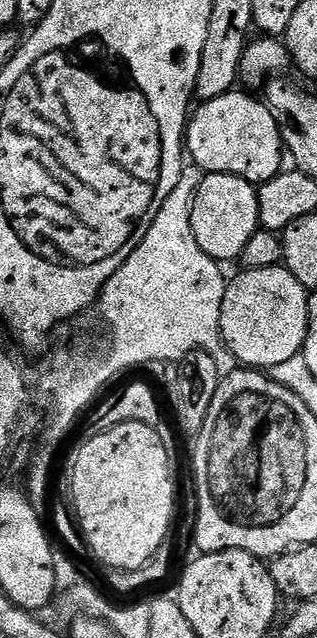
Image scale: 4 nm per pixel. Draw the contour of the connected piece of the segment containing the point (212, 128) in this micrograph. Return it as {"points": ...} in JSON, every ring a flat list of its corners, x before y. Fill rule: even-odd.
{"points":[[235,90,224,94,220,98,212,98,201,105,202,109,195,111,189,117,186,134,184,137,184,148,189,159,196,166,202,168,203,173,218,173,220,175,236,175,255,186,268,182,273,176,283,171,282,156,284,158,284,147,282,143,282,132,271,112,270,107,257,95,247,94,245,91]]}

